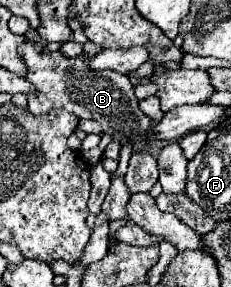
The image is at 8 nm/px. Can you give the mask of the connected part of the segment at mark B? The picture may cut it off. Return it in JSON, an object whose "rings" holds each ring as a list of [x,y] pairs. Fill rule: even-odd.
{"rings":[[[30,40],[18,46],[18,54],[26,64],[24,78],[34,86],[34,92],[28,94],[28,110],[32,114],[46,114],[46,110],[64,108],[78,118],[96,120],[100,126],[106,124],[106,130],[112,132],[114,140],[120,144],[130,142],[134,152],[148,148],[148,144],[152,142],[148,134],[152,122],[146,114],[140,112],[134,88],[126,74],[118,74],[114,70],[94,72],[84,56],[66,58],[60,50],[50,54],[44,52],[44,44],[36,44]]]}

